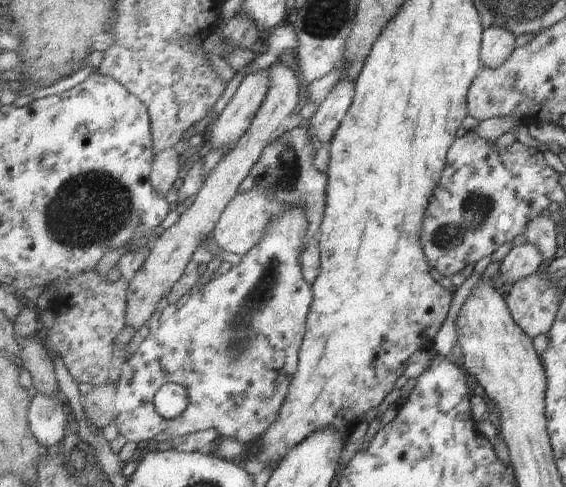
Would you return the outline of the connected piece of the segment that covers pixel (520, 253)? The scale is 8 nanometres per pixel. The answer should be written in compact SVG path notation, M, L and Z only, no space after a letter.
M525 242L521 246L511 248L501 261L497 274L501 276L502 282L514 284L540 270L542 261L540 249L532 243Z

